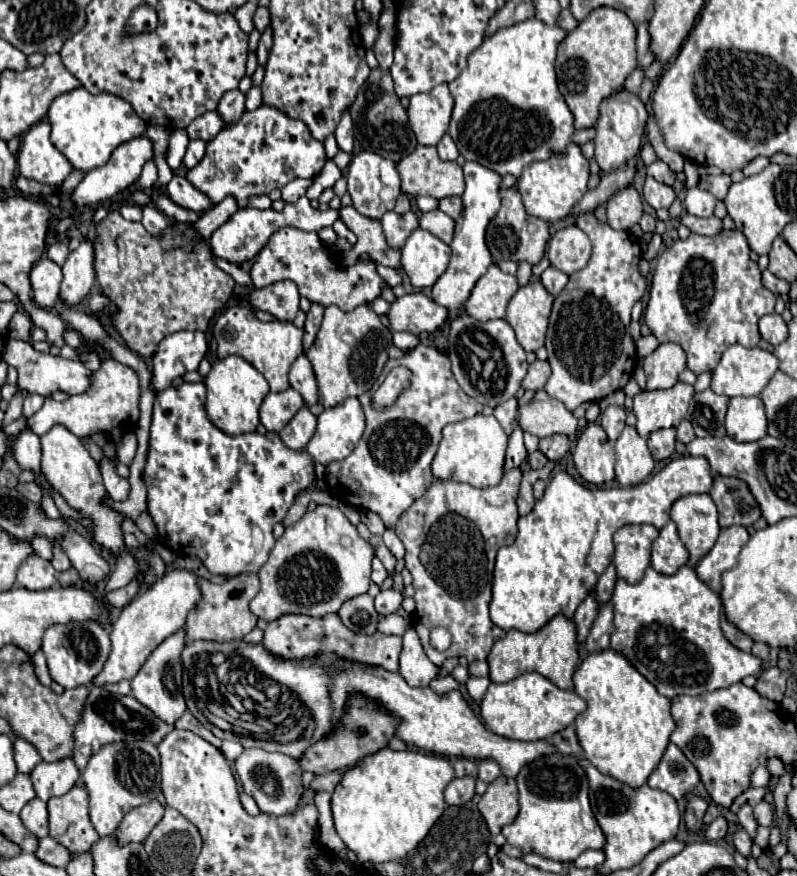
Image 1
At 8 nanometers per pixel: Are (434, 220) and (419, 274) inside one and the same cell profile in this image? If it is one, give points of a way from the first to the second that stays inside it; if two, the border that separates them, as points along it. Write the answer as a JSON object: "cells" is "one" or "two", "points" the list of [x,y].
{"cells":"two","points":[[420,228],[426,229],[427,231],[429,231],[429,233],[435,235],[435,237],[441,239],[443,243],[447,243],[447,245],[450,245]]}

